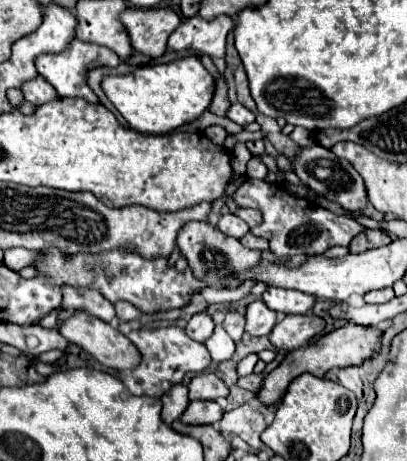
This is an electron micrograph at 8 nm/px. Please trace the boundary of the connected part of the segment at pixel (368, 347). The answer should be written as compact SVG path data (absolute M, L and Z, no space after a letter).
M347 323L343 327L337 327L331 333L321 335L317 339L317 343L289 351L287 357L271 373L265 375L265 381L257 393L257 401L261 405L275 405L287 393L289 383L295 377L299 377L301 373L313 373L317 377L325 377L325 373L329 369L361 365L365 359L371 359L377 353L377 347L381 347L379 343L381 343L381 329L379 327L357 327L355 323Z

